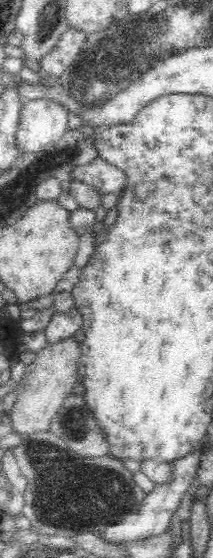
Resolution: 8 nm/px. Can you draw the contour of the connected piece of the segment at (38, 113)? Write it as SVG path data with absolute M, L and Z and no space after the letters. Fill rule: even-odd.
M49 99L25 101L16 131L19 157L49 149L68 129L67 110Z

